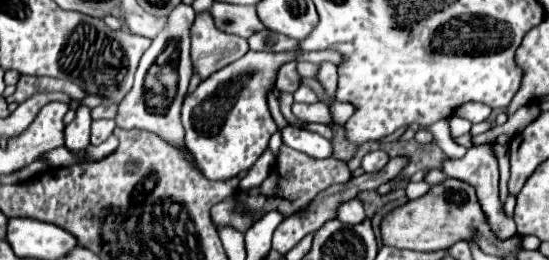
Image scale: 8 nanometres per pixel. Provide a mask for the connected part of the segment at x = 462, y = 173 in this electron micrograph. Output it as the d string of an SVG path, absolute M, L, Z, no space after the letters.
M483 144L483 146L473 146L467 150L467 154L459 160L455 158L447 158L443 162L443 172L449 176L449 178L457 178L457 180L463 180L471 186L475 186L477 190L477 198L479 198L479 204L485 212L485 218L487 218L487 224L491 226L493 234L499 238L499 240L507 240L511 236L517 234L517 228L515 228L515 222L513 218L509 218L503 210L503 204L499 200L499 168L497 168L497 160L493 156L493 150L489 144Z

